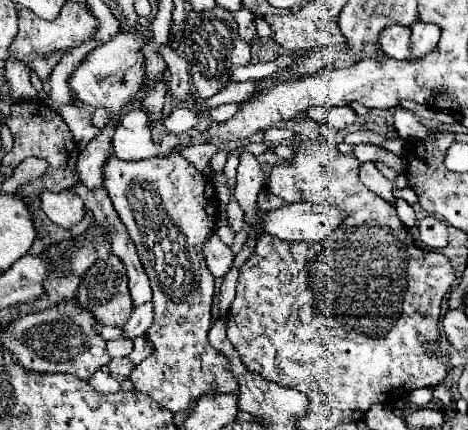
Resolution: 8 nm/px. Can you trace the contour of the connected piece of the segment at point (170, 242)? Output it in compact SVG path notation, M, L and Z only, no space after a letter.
M180 155L152 157L144 161L120 161L112 157L104 167L104 189L108 191L112 205L126 225L132 241L136 243L140 261L150 277L154 291L152 303L156 315L152 327L146 333L146 337L154 345L154 353L146 357L140 365L136 365L130 381L140 393L150 395L156 403L172 413L188 411L192 403L204 393L236 393L236 381L230 377L228 361L222 359L222 355L206 339L212 319L210 309L214 297L214 277L206 267L202 249L206 241L214 235L216 227L214 209L218 213L218 203L212 181L206 179L192 163L188 163Z

